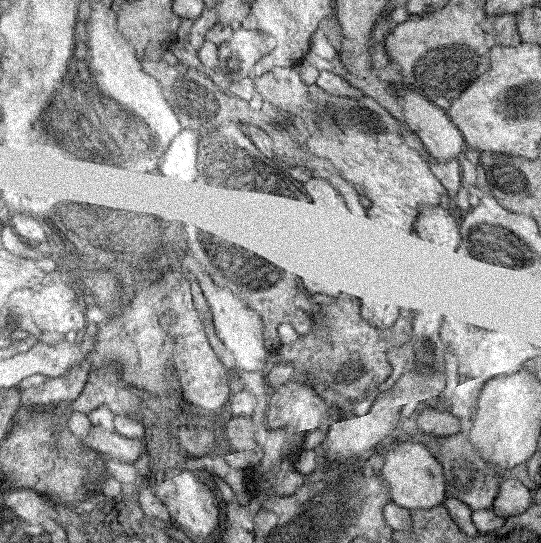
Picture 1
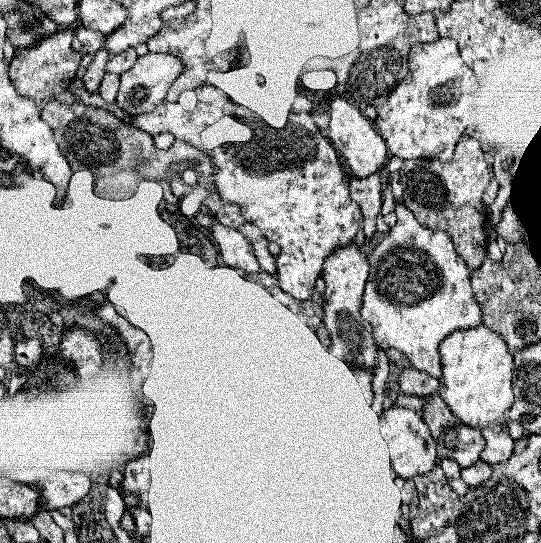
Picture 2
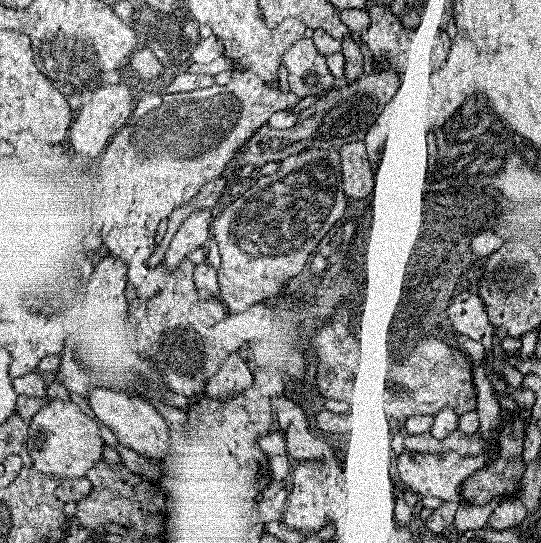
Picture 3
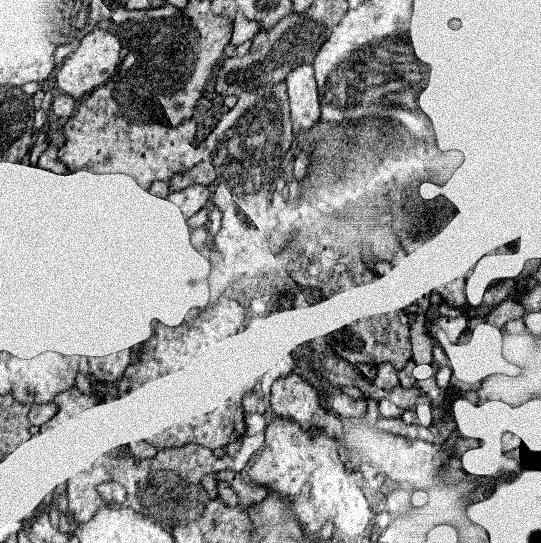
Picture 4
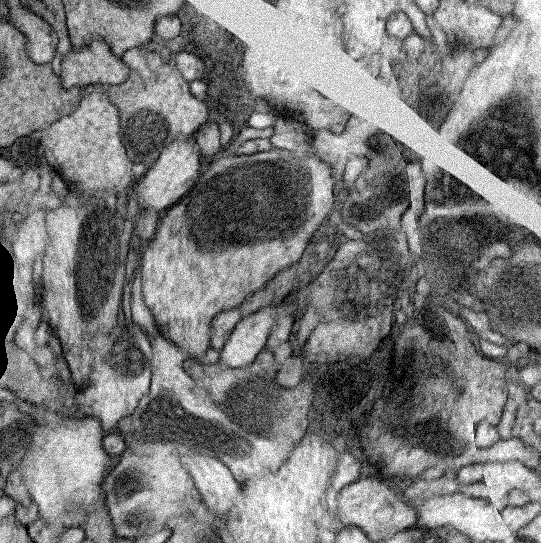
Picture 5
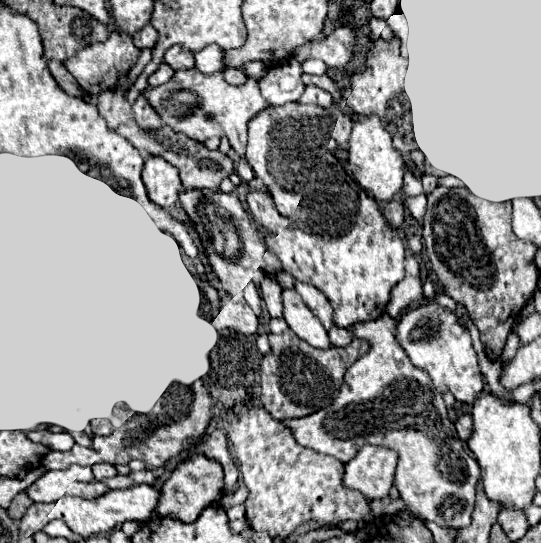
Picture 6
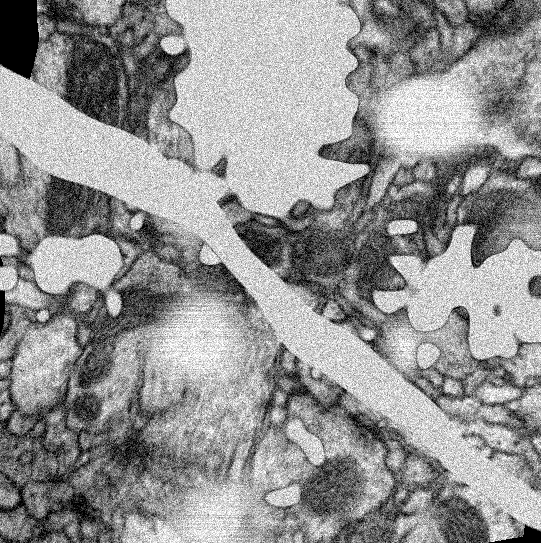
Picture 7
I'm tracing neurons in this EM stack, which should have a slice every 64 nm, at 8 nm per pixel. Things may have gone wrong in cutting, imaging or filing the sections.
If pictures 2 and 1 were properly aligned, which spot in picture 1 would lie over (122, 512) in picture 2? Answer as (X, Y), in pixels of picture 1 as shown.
(139, 520)

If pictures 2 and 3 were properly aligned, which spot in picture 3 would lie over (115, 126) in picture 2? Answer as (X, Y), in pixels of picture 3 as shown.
(326, 102)

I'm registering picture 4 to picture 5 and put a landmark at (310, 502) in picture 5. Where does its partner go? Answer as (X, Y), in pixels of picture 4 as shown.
(245, 394)

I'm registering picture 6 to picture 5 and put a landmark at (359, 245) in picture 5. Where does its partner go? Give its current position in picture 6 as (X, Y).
(224, 197)

